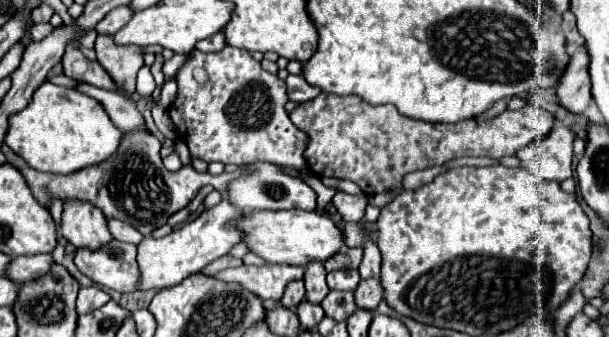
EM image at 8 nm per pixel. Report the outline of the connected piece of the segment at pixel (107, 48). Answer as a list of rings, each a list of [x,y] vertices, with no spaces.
[[[97,36],[95,52],[99,64],[113,76],[117,84],[117,92],[121,96],[131,98],[135,92],[135,76],[137,70],[143,66],[143,54],[139,46],[113,46],[111,36]]]

